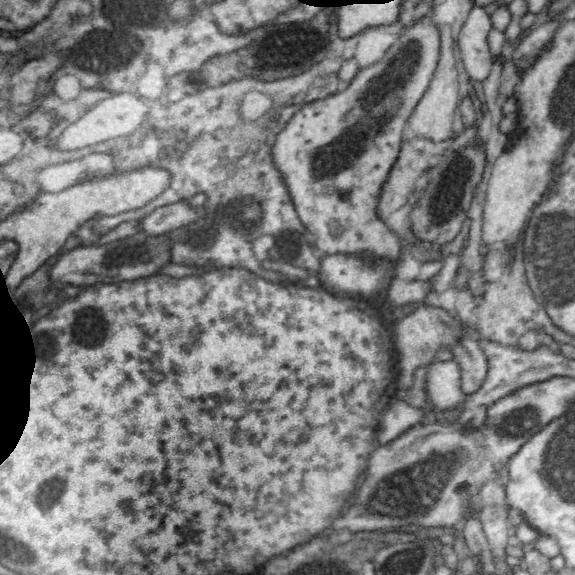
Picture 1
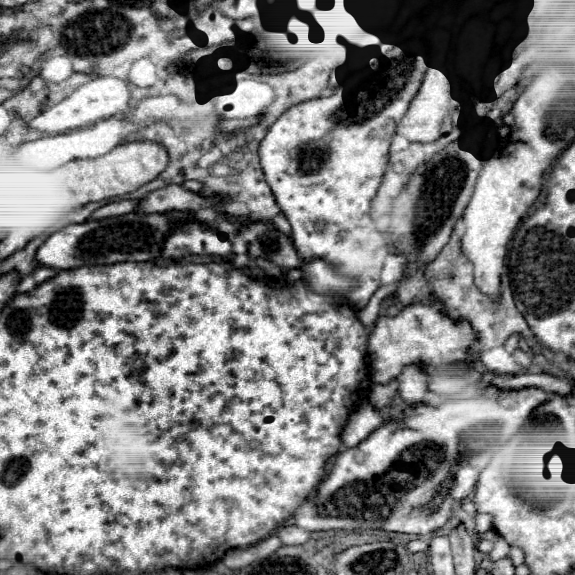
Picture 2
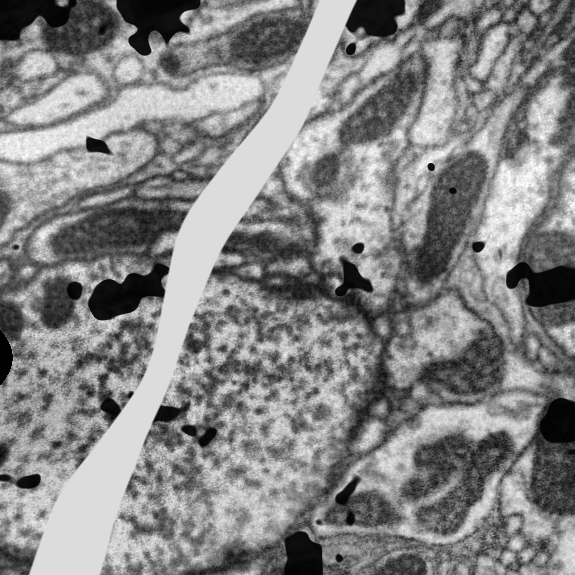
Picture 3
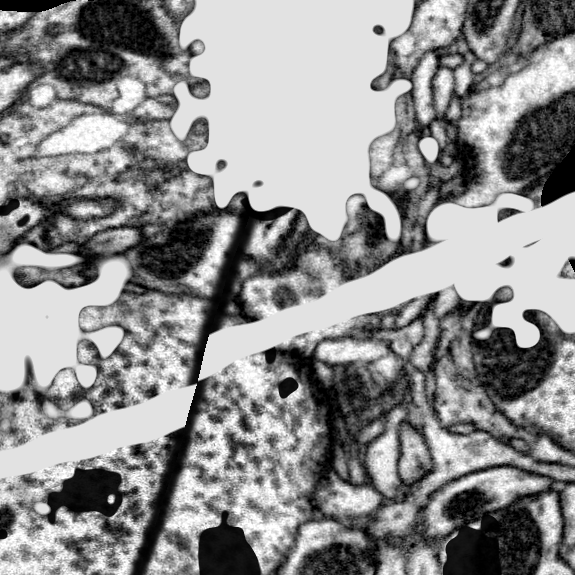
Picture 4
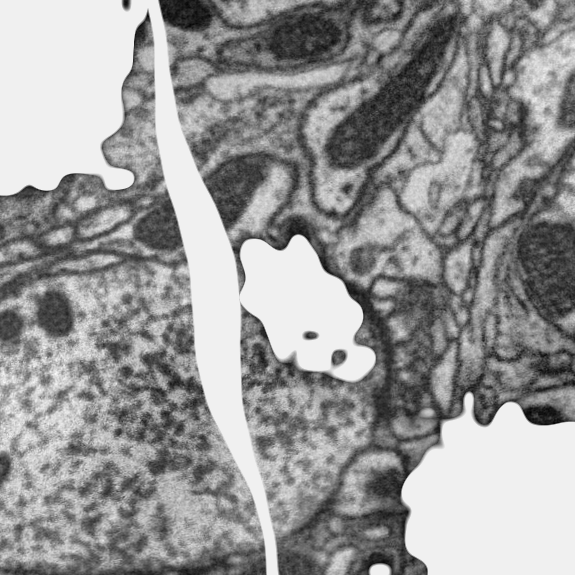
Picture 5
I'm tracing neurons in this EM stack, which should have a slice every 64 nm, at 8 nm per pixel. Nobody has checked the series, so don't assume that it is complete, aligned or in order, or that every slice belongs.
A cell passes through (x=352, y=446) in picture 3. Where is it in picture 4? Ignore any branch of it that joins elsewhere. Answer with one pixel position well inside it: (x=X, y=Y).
(x=336, y=499)

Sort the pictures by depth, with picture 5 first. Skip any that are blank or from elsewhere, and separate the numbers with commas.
5, 4, 1, 2, 3

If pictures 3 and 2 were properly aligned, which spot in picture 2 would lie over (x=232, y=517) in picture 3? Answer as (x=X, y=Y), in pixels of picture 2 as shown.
(x=219, y=510)

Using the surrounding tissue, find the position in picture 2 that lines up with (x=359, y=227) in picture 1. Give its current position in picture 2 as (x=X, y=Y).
(x=343, y=226)

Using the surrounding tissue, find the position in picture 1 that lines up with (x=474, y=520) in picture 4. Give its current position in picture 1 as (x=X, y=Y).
(x=538, y=433)

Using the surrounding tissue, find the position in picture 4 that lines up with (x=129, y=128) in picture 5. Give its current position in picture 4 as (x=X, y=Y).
(x=117, y=159)

